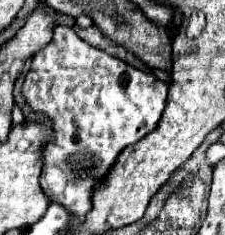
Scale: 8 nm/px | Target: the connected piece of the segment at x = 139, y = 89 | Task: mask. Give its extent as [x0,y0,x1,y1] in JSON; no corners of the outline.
[23,29,167,217]

